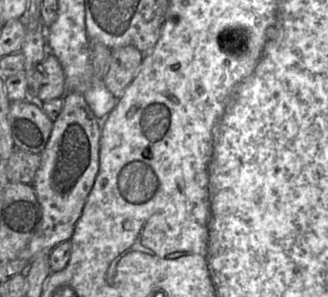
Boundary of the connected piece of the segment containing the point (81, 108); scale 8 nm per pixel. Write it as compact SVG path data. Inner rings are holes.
M67 91L63 108L53 122L49 140L40 153L41 163L32 186L41 209L41 220L21 259L31 262L40 252L51 252L61 242L69 241L80 218L87 197L99 171L99 151L102 131L100 121L79 92Z

